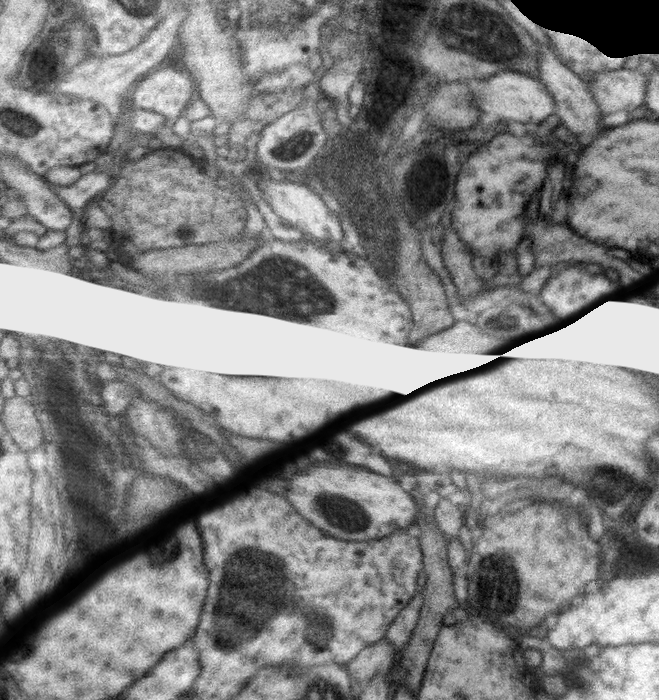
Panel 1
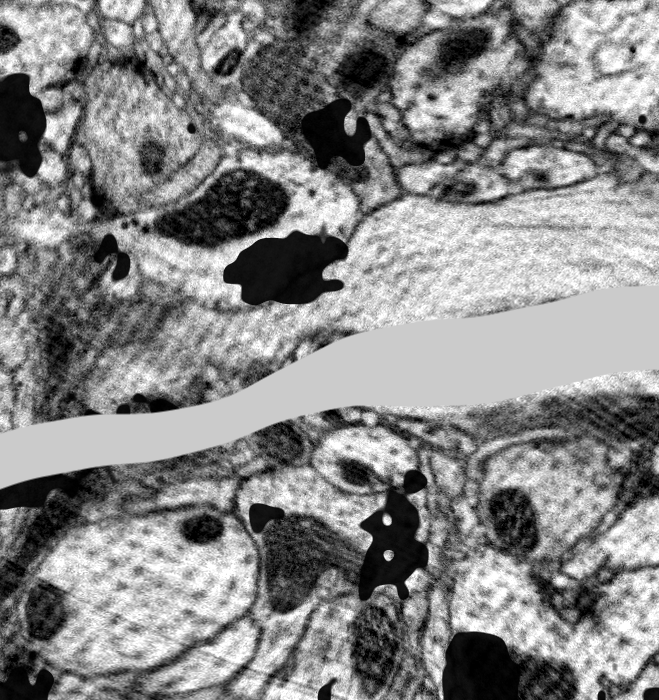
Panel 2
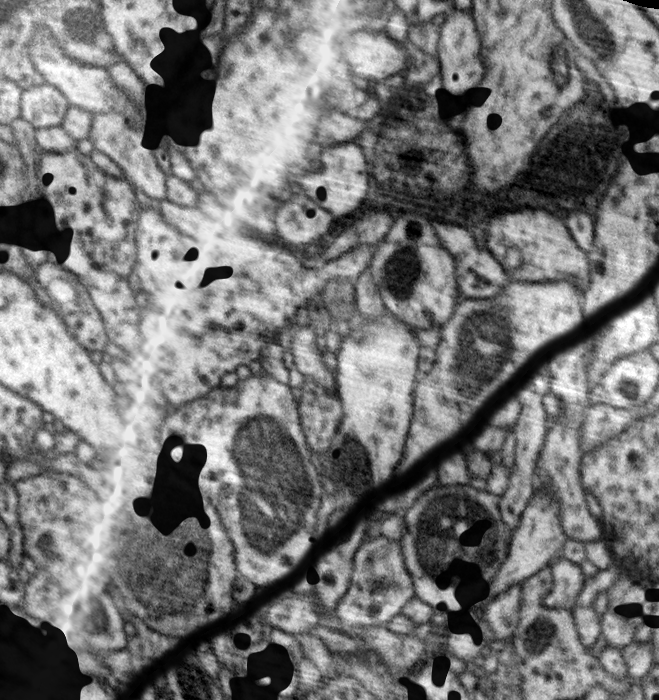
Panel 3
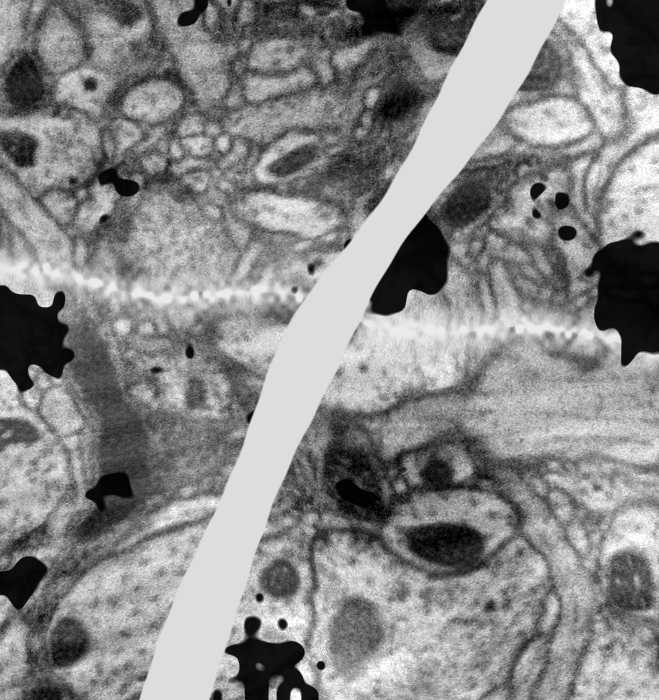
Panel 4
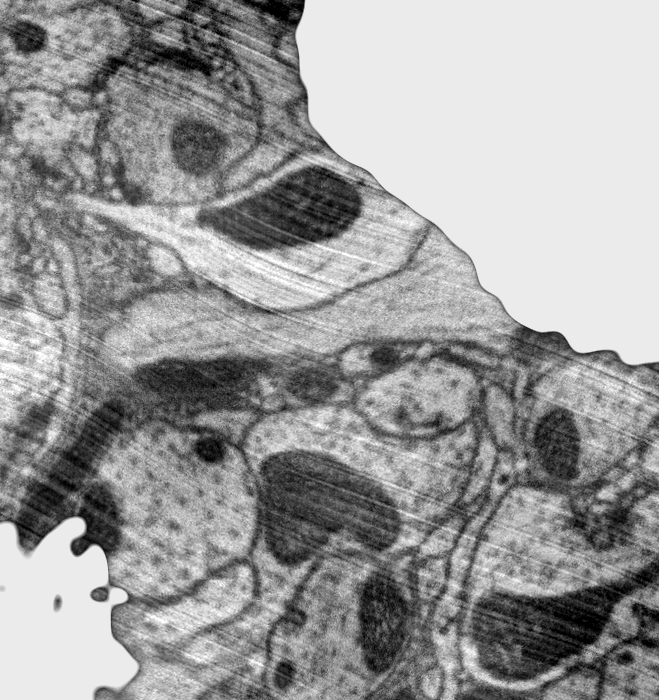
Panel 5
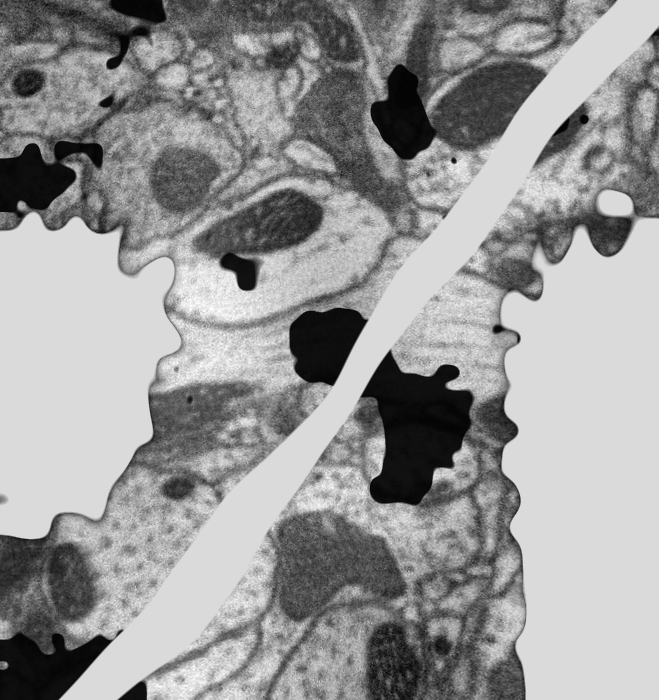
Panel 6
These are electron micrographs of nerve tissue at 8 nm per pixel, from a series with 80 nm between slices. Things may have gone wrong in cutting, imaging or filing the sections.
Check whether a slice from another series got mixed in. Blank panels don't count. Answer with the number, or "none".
3

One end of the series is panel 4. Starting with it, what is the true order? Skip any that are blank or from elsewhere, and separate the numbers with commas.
4, 1, 2, 5, 6

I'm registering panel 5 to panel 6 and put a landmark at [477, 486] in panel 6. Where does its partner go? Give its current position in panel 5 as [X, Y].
[481, 417]

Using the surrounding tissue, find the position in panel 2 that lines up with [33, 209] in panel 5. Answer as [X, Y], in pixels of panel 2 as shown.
[0, 241]

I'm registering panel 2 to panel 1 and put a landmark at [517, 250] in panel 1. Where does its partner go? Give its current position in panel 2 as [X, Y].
[471, 132]

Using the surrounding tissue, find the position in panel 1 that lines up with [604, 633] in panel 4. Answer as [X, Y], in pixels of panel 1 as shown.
[462, 633]

